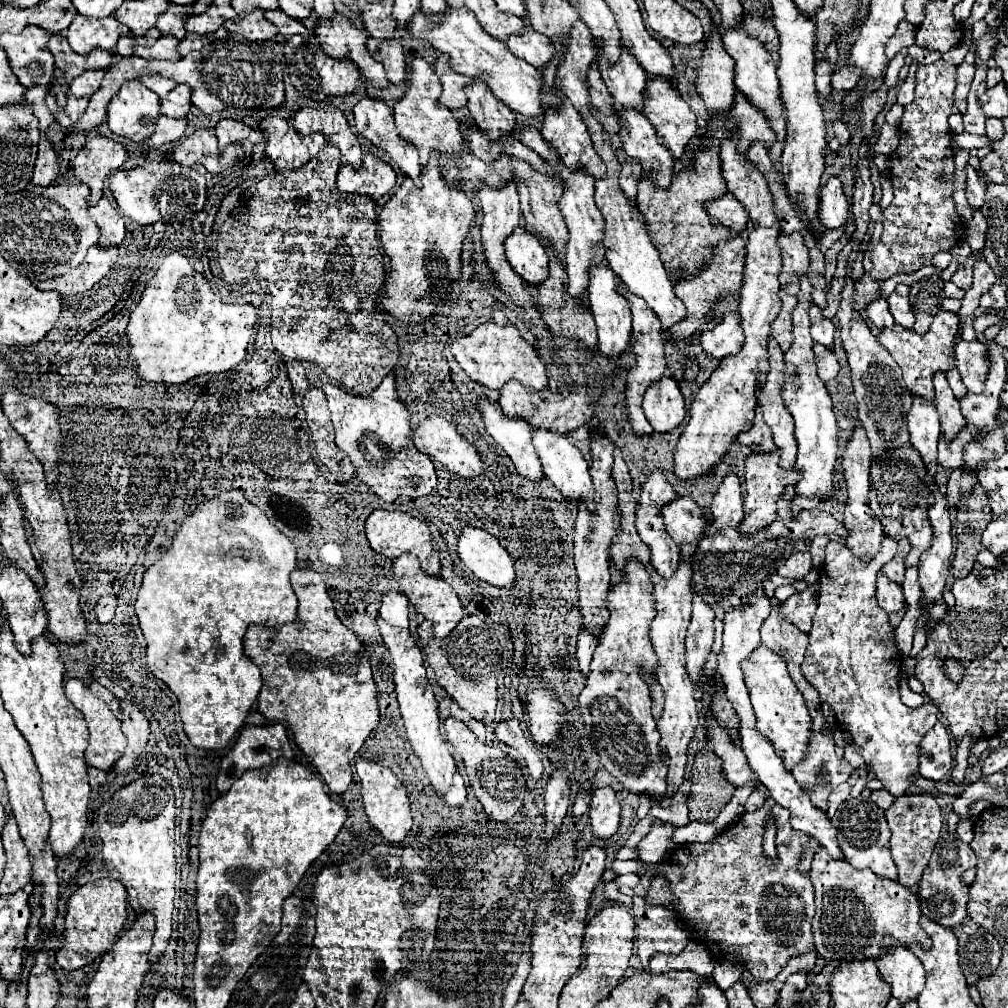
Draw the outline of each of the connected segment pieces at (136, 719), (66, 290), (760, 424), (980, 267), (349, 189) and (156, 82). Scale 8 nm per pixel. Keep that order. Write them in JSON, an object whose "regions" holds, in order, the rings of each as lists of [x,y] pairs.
{"regions":[[[[121,701],[121,711],[125,715],[125,719],[123,719],[123,733],[127,737],[127,747],[125,747],[125,753],[121,755],[121,759],[117,761],[115,771],[127,773],[127,771],[133,769],[139,753],[147,745],[149,721],[137,707],[135,709],[127,709],[127,701]]],[[[98,245],[93,246],[93,249],[89,249],[81,267],[69,271],[67,275],[56,278],[57,287],[54,285],[54,279],[35,281],[35,286],[42,291],[56,289],[61,295],[83,293],[108,274],[113,267],[115,257],[117,257],[117,251],[118,249],[112,246],[107,249]]],[[[759,407],[755,411],[753,427],[747,433],[741,433],[739,441],[743,441],[745,447],[757,447],[755,451],[759,451],[759,453],[771,453],[771,451],[775,451],[773,449],[775,443],[771,441],[771,429],[763,421],[763,415],[761,415],[761,409]]],[[[979,255],[977,263],[975,263],[975,271],[973,271],[973,283],[965,291],[963,305],[961,305],[961,311],[959,311],[959,317],[961,317],[961,337],[966,341],[977,340],[977,333],[973,329],[973,321],[975,321],[973,311],[977,309],[979,297],[983,293],[987,293],[993,283],[995,283],[995,273],[987,265],[987,261]]],[[[369,153],[365,155],[367,157],[363,157],[363,165],[359,171],[353,171],[353,167],[349,165],[341,167],[337,175],[337,189],[339,193],[367,195],[373,201],[377,201],[393,189],[397,177],[387,163],[375,157],[369,157]]],[[[145,75],[145,77],[141,77],[141,83],[145,85],[145,87],[149,87],[151,91],[155,91],[161,99],[169,93],[169,91],[173,91],[175,89],[175,81],[169,81],[169,79],[165,79],[165,77],[161,77],[161,75]]]]}

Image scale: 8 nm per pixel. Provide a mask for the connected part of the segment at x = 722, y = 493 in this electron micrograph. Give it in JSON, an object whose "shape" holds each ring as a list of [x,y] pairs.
{"shape":[[[729,471],[719,485],[713,505],[711,505],[711,517],[713,527],[737,527],[743,519],[743,493],[741,493],[741,481],[739,477]]]}

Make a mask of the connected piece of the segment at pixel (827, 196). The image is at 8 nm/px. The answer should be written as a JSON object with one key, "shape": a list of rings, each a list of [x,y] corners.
{"shape":[[[831,177],[821,191],[821,207],[819,207],[819,215],[821,215],[821,225],[827,229],[837,229],[841,225],[845,225],[847,217],[849,217],[849,203],[843,195],[841,189],[841,181],[837,177]]]}

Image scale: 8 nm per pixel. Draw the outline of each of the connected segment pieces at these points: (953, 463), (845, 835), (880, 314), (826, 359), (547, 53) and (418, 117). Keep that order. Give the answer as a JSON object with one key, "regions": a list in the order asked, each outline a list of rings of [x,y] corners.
{"regions":[[[[963,429],[953,441],[941,437],[939,441],[939,465],[947,469],[957,469],[963,465],[963,445],[971,441],[971,433]]],[[[857,797],[841,803],[837,813],[833,815],[831,823],[837,829],[837,841],[845,853],[845,859],[855,869],[871,869],[875,875],[883,879],[895,879],[897,869],[893,857],[889,853],[889,825],[885,821],[885,811],[877,807],[873,801]]],[[[877,299],[877,301],[871,301],[867,305],[867,317],[871,319],[873,325],[877,325],[879,329],[883,327],[891,327],[895,321],[893,321],[893,315],[889,313],[889,305],[887,305],[887,299]]],[[[819,343],[813,345],[815,351],[815,361],[817,361],[817,373],[821,381],[831,381],[839,373],[839,363],[832,350],[829,350]]],[[[525,29],[523,35],[511,35],[507,47],[515,57],[521,57],[523,61],[527,61],[537,69],[549,65],[549,61],[555,55],[555,45],[549,41],[549,37],[533,29]]],[[[415,55],[411,61],[411,69],[409,69],[407,93],[403,99],[397,101],[393,115],[395,115],[395,125],[397,125],[399,137],[417,147],[421,169],[425,169],[431,151],[439,151],[439,153],[463,151],[463,137],[459,131],[459,121],[455,119],[455,115],[449,109],[439,105],[439,95],[441,95],[439,77],[435,75],[433,67],[423,57]]]]}

